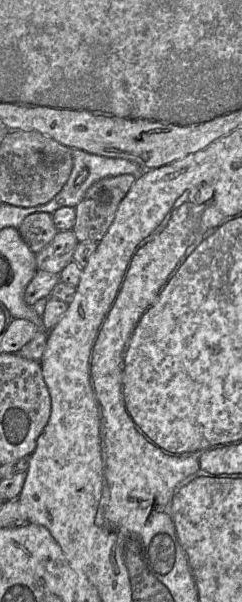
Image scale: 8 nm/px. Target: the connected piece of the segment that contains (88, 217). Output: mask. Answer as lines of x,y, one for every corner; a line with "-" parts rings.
122,174
103,178
91,185
85,193
83,200
75,207
75,224
72,232
78,242
99,242
111,226
118,206
135,182
136,176

